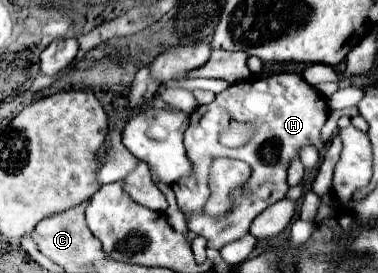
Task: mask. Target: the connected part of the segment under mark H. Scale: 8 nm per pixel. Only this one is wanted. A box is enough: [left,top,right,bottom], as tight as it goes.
[172,72,330,250]

